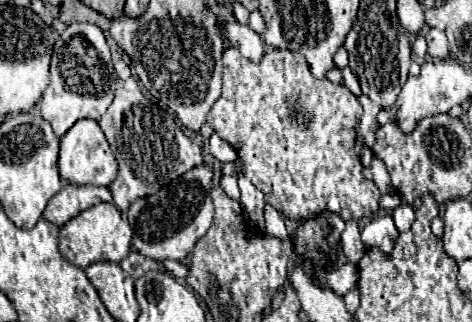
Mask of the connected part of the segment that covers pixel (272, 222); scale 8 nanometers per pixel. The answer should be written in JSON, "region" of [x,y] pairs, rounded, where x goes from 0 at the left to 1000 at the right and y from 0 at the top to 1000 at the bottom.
{"region":[[[564,634],[559,677],[564,677],[564,727],[589,733],[589,739],[597,739],[597,745],[610,745],[610,739],[614,739],[614,733],[610,733],[610,714],[606,714],[606,702],[602,702],[597,665],[593,665],[581,640]]]}

